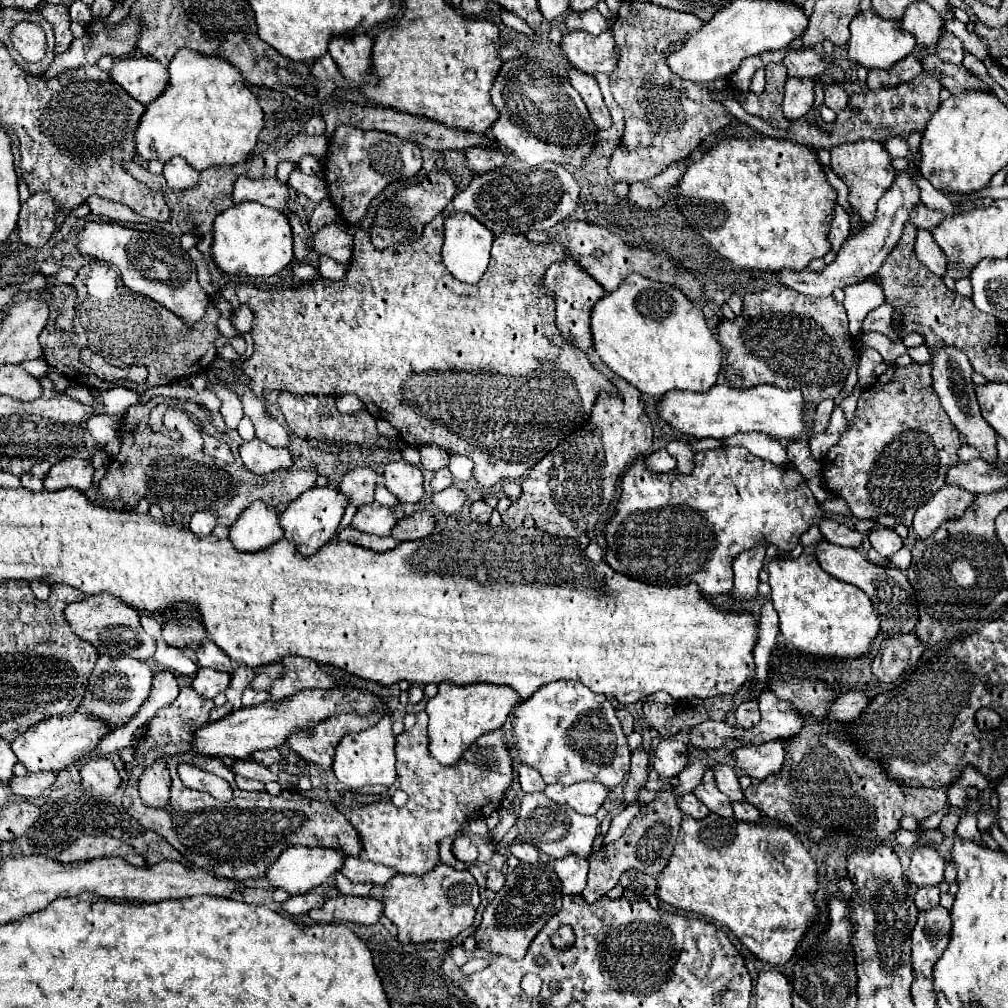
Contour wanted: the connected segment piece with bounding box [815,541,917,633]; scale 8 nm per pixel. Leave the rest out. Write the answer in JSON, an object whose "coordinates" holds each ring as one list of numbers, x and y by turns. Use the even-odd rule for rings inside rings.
{"coordinates":[[827,541,817,543,815,557,823,571,827,571,829,575,833,575,839,581,857,585,871,597,871,601,877,609,877,615,881,619,881,633,885,633,885,631,913,633,913,627,917,623,917,599,915,599,915,591,913,591,911,583,907,581,907,575,901,569,897,569,893,565,875,565,875,563,867,561,861,551,831,545]]}

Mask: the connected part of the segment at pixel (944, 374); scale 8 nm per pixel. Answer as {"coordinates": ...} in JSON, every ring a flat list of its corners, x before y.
{"coordinates":[[941,347,939,351,931,351,931,355,933,355,933,359,931,359,931,365,933,365,933,389,939,395,943,409,947,411,949,419,953,421,953,425,967,439,967,443,981,451,983,461,995,465,997,463,995,431,991,431,991,425,981,417,977,395,975,395,975,387,973,387,973,381,971,381,973,367,969,365,967,355,963,355,959,349,953,349,953,347]]}

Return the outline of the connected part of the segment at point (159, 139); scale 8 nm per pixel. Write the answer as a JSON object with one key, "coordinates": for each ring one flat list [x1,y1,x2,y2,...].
{"coordinates":[[191,49,177,51,167,71,169,83,165,91,145,107,137,125,137,155,143,161,159,159,161,163,179,155,197,171,245,161,263,129,263,111,241,73,225,59,205,57]]}

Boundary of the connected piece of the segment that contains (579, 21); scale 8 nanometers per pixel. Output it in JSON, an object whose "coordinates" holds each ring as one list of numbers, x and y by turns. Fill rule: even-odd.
{"coordinates":[[591,9,591,11,585,11,585,13,567,13,565,15,565,29,567,31,587,31,591,35,599,35,607,29,611,29,613,21,603,17,597,9]]}

